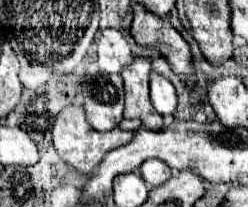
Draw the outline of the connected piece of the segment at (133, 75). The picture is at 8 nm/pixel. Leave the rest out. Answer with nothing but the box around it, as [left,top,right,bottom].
[121,56,163,128]

